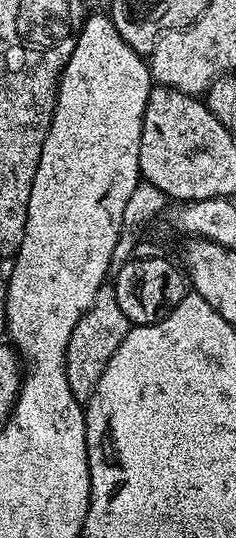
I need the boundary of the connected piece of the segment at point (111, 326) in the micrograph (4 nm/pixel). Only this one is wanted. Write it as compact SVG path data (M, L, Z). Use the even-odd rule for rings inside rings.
M112 285L101 286L99 292L95 292L95 300L91 300L91 308L79 316L79 324L75 324L75 332L71 332L65 353L67 384L71 384L71 392L78 402L88 403L103 376L103 368L107 368L107 360L111 360L111 356L115 356L115 348L123 344L123 336L127 336L130 325L129 318L123 316L123 308L119 308Z

